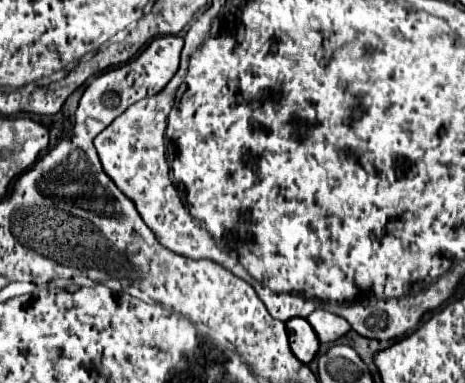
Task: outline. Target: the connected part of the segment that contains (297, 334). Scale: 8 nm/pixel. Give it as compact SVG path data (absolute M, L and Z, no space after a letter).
M293 318L287 322L287 330L293 354L301 362L309 364L319 352L319 338L315 338L315 330L311 330L311 324L305 318Z

